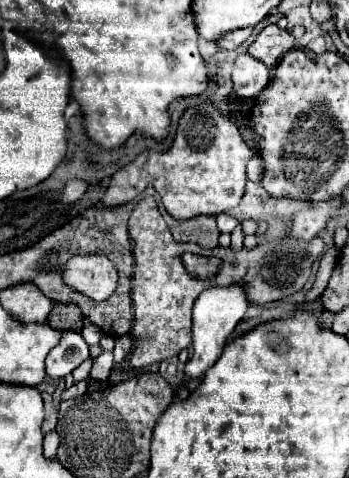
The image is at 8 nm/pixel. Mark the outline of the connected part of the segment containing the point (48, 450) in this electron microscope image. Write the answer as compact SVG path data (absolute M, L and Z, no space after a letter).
M52 431L44 437L44 457L56 459L56 451L58 451L58 433Z

